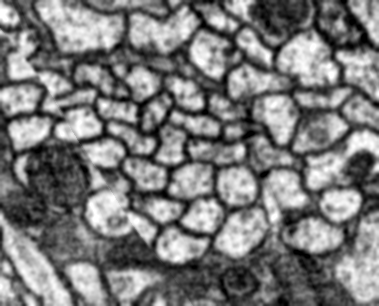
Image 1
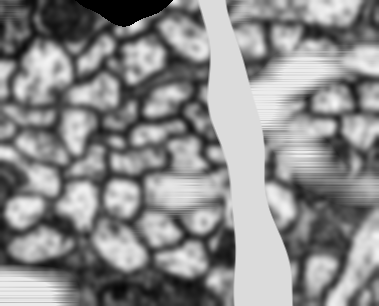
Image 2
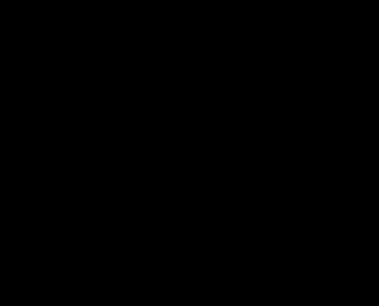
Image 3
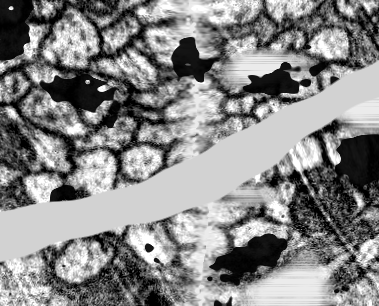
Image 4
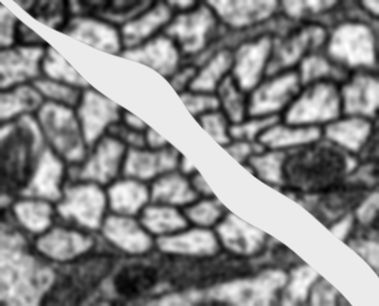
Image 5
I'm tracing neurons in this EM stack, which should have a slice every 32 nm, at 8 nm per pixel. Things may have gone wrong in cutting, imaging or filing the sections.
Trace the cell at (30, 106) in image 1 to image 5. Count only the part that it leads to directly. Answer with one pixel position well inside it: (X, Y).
(360, 97)

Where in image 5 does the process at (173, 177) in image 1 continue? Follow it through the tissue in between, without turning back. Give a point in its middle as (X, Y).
(170, 189)

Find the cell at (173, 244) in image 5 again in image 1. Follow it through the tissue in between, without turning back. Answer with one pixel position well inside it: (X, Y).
(172, 246)

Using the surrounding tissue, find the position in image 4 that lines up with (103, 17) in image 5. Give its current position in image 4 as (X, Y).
(88, 15)

